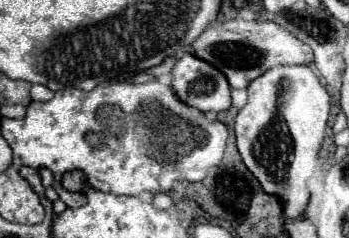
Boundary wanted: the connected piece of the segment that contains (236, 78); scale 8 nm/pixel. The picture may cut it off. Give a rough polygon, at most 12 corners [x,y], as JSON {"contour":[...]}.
{"contour":[[273,21],[209,25],[191,45],[233,89],[313,51]]}

